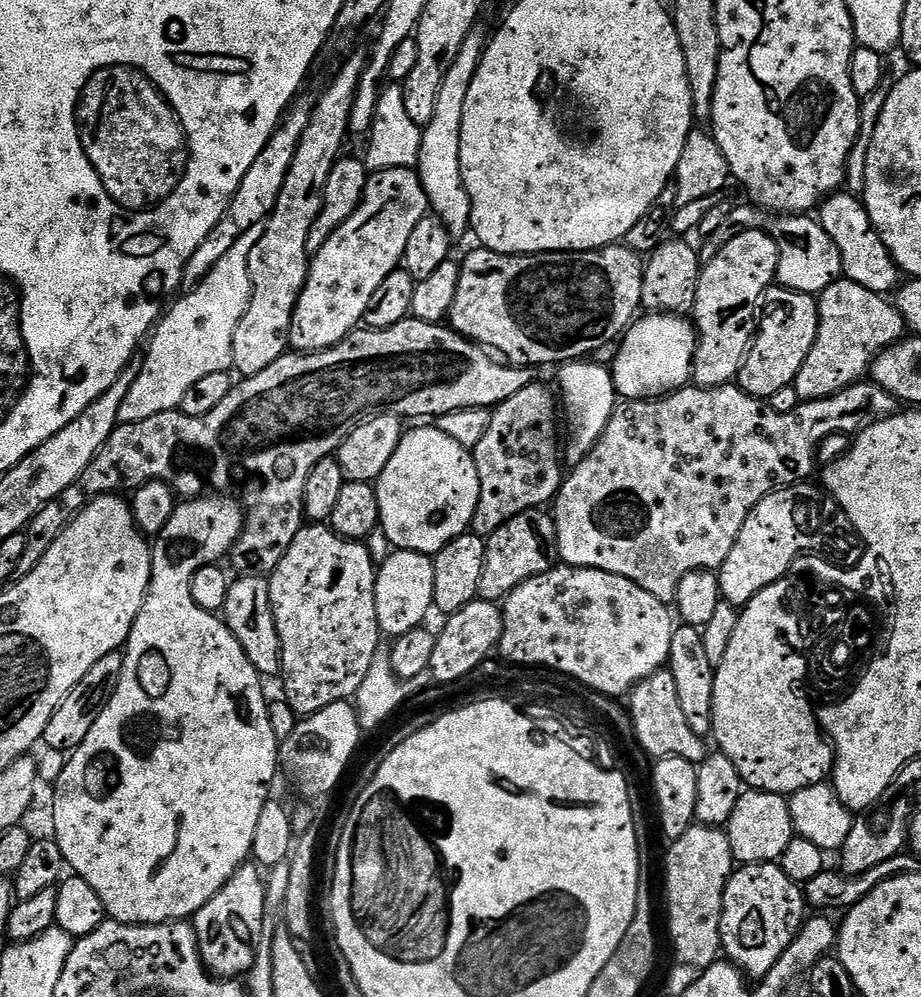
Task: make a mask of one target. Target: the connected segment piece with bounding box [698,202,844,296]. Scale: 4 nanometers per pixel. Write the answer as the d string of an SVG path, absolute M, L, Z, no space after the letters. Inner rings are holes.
M750 202L736 208L734 206L729 211L726 222L718 226L713 235L701 241L703 244L698 248L701 263L713 261L718 250L738 237L742 231L763 231L774 238L779 252L776 280L783 288L818 296L834 281L843 277L844 267L838 246L831 241L830 234L827 234L815 217L801 213L769 213Z

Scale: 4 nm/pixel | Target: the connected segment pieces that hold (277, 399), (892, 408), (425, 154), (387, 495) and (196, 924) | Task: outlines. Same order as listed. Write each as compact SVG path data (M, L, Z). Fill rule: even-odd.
M415 318L403 320L389 328L365 327L363 330L350 333L342 342L338 342L334 347L327 348L321 352L302 353L295 350L289 351L282 358L278 358L278 362L272 363L271 366L266 366L266 370L262 370L262 374L254 374L241 379L230 390L230 394L226 394L225 400L219 406L214 406L214 410L210 410L210 414L191 416L185 412L173 410L162 414L154 414L154 418L146 418L142 422L117 424L116 429L110 434L110 438L106 438L102 450L98 450L98 454L90 462L90 466L86 466L84 473L73 484L66 486L66 490L62 490L62 494L57 500L51 500L44 508L40 508L36 517L29 522L24 532L24 537L28 543L26 554L22 554L22 562L18 562L16 576L21 577L30 574L30 570L34 570L34 566L38 566L38 562L42 562L46 550L50 550L50 546L54 546L58 534L62 534L62 530L68 525L70 517L77 512L81 512L90 500L95 500L97 496L111 496L116 493L131 494L136 489L141 488L147 480L160 480L163 484L168 484L172 488L173 493L180 498L195 498L205 495L206 488L204 488L204 484L208 483L212 483L211 491L213 493L235 494L240 501L241 508L244 510L244 529L242 534L236 539L235 546L230 550L230 561L232 560L233 566L237 568L237 573L267 577L276 569L278 562L282 562L286 550L290 550L290 542L294 542L294 538L300 533L301 528L305 527L304 495L306 494L306 478L310 478L310 470L314 470L314 466L318 466L318 462L322 462L322 458L335 456L336 451L342 446L345 438L362 421L368 420L372 416L381 416L382 414L390 414L401 418L409 418L408 416L429 416L429 418L435 418L442 414L450 414L454 410L462 410L463 408L487 408L491 410L497 404L506 402L506 398L514 398L514 394L518 394L518 390L522 390L527 384L533 383L534 376L532 376L532 372L533 369L528 366L517 366L501 362L491 351L481 347L480 344L476 344L473 340L464 339L464 337L453 331L450 326L426 323Z
M871 382L851 384L849 388L843 388L838 394L821 400L805 400L797 408L790 410L790 414L778 414L778 410L774 410L771 403L746 394L735 383L723 384L721 388L689 386L654 400L634 400L625 403L613 412L602 438L598 438L590 454L586 454L582 463L575 465L565 475L564 483L560 485L560 490L556 494L554 519L556 551L559 559L570 566L606 570L606 574L618 574L622 578L630 578L630 582L638 582L642 590L654 594L658 602L669 606L675 605L678 582L682 582L686 574L703 568L718 570L722 562L726 562L730 550L734 550L734 542L738 542L738 530L742 530L742 522L746 522L750 510L754 510L754 506L758 506L762 498L766 498L778 488L791 488L793 484L809 479L808 475L816 464L816 451L819 450L823 440L828 440L831 436L855 437L862 429L870 427L879 420L885 420L888 416L897 415L897 412L898 402L895 398L886 390L882 390L882 386Z
M477 26L470 30L466 42L462 42L458 58L442 80L442 90L438 92L438 103L434 106L434 118L430 118L422 130L420 157L415 167L426 190L431 215L439 217L454 238L469 235L472 223L472 203L462 178L462 106L466 106L466 93L470 90L470 82L474 82L474 74L490 39L489 33L484 33L482 28Z
M435 426L429 428L409 427L394 450L394 458L386 462L386 470L374 482L378 494L380 527L393 549L401 552L435 554L444 549L454 538L465 535L472 527L474 510L478 506L480 483L475 455L462 447L450 434L442 434Z
M246 862L228 879L226 886L191 917L200 961L218 980L243 977L243 972L250 971L256 964L256 947L264 932L264 911L268 908L268 892L260 875L261 869L255 863Z

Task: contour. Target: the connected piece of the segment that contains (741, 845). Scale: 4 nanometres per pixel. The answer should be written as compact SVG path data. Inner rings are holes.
M745 790L734 806L726 825L730 838L730 850L737 865L771 864L779 861L782 850L790 846L794 835L788 800L779 792L757 792Z

